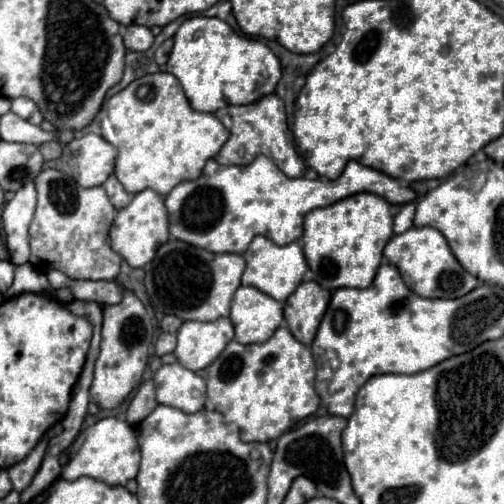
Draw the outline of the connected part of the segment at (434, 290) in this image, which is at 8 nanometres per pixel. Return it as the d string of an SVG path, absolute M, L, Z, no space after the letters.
M432 226L410 228L402 234L392 236L384 248L384 258L388 258L388 262L400 270L404 284L424 298L460 298L478 286L476 276L472 276L458 264L442 232Z

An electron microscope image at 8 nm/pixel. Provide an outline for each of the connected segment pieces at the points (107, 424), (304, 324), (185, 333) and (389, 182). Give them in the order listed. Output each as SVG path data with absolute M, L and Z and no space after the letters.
M102 418L94 426L82 430L70 446L70 460L62 468L60 478L78 480L82 476L100 480L110 486L126 486L128 480L136 478L140 466L140 448L136 444L134 430L118 418Z
M302 282L286 300L284 320L298 342L310 346L330 302L330 290L316 282Z
M220 318L214 322L184 322L178 330L174 356L184 368L200 372L216 360L232 338L234 328L230 318Z
M256 156L248 166L222 166L216 160L208 160L200 178L180 182L164 200L168 208L170 234L176 240L188 242L196 248L210 250L214 254L234 252L244 254L254 236L268 236L272 242L284 246L298 240L304 216L322 206L330 206L350 194L372 192L388 200L390 204L408 204L416 200L414 190L398 180L358 164L348 162L338 180L326 178L288 178L268 156Z

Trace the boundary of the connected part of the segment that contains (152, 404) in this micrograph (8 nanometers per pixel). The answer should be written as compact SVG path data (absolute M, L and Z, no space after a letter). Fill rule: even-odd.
M148 380L144 382L136 396L132 398L130 406L128 406L128 412L126 412L126 422L130 426L138 424L140 420L144 420L144 416L148 416L148 412L152 412L152 408L156 408L158 402L156 402L156 396L154 396L154 382Z

